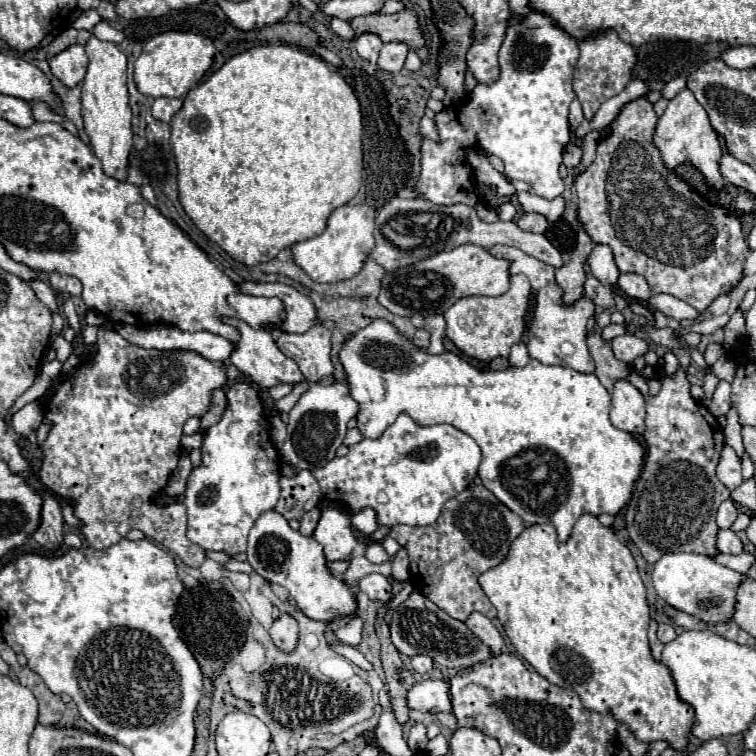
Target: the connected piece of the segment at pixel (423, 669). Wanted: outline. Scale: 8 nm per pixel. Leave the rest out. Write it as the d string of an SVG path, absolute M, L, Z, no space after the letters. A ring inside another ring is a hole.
M418 654L411 658L411 665L416 673L424 675L424 673L428 673L432 669L434 661L432 661L432 657L430 657L429 655Z

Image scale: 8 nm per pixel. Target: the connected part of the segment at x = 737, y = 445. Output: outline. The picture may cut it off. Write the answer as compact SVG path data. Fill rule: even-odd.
M730 407L730 411L726 413L726 427L724 427L724 439L726 439L726 445L730 445L738 455L744 453L744 445L742 445L742 435L740 435L740 429L742 425L738 423L738 415L736 415L736 409Z

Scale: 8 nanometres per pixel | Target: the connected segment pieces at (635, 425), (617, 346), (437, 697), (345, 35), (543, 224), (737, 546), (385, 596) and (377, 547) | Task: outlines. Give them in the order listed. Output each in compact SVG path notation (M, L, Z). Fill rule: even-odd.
M626 379L618 381L612 391L612 407L610 407L612 425L632 435L642 435L644 417L646 417L646 401L642 393Z
M630 333L614 337L610 345L612 345L614 357L620 359L620 361L624 361L624 363L632 363L638 355L644 355L646 349L648 349L646 341L638 339L636 335L630 335Z
M426 679L416 683L406 693L408 709L416 709L422 713L438 713L438 711L452 711L450 697L448 697L448 683L444 679Z
M332 19L330 27L332 27L332 31L334 31L336 35L340 35L342 39L356 39L356 31L352 31L352 27L350 27L350 23L348 23L348 21Z
M524 213L518 219L518 227L524 229L524 231L530 231L530 233L544 233L546 227L548 227L548 221L542 215L536 215L536 213Z
M722 529L716 535L716 547L720 553L730 553L730 555L738 555L742 553L742 541L738 539L738 535L730 529Z
M372 573L372 575L366 575L364 579L360 579L358 587L370 599L380 601L380 603L386 603L392 597L392 593L390 593L390 581L386 577L378 575L378 573Z
M368 543L366 545L366 557L372 561L372 563L384 563L388 561L388 553L384 551L384 547L380 543Z

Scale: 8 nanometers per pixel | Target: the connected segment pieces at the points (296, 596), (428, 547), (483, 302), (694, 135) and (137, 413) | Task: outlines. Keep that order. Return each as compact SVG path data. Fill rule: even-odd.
M266 511L258 517L248 535L246 555L252 569L272 585L284 587L290 599L306 617L324 621L332 629L338 629L358 615L356 597L352 595L352 591L348 591L346 583L340 577L330 573L320 543L314 537L304 537L294 531L280 513Z
M470 485L458 497L444 503L440 517L426 527L396 525L390 537L406 547L410 555L412 587L446 611L452 619L466 621L472 611L494 619L496 607L478 585L478 575L496 567L508 553L510 543L524 531L524 523L504 507L484 485Z
M512 275L510 289L500 297L462 297L448 311L446 319L446 337L468 357L478 361L492 361L496 357L508 357L510 347L518 343L524 335L526 313L530 303L530 283L526 275Z
M690 89L680 91L666 107L664 115L658 119L656 131L654 131L654 145L660 149L660 155L664 159L664 165L672 171L682 163L692 163L704 177L706 185L714 187L716 191L724 189L726 179L720 173L720 159L726 155L726 147L720 143L720 137L716 135L714 127L708 121L706 109L694 99Z
M98 329L98 351L92 361L80 365L76 373L66 379L54 393L48 409L44 411L44 423L48 423L50 435L42 443L42 485L60 497L74 499L74 513L84 521L82 535L94 549L108 549L126 537L130 529L140 529L146 539L160 543L178 555L186 565L200 567L204 563L204 549L196 547L186 537L186 507L178 501L166 505L166 513L142 514L158 491L168 483L170 473L178 465L182 425L188 417L202 417L210 405L212 389L226 383L226 375L220 367L210 363L192 351L158 351L140 349L130 345L112 329Z

